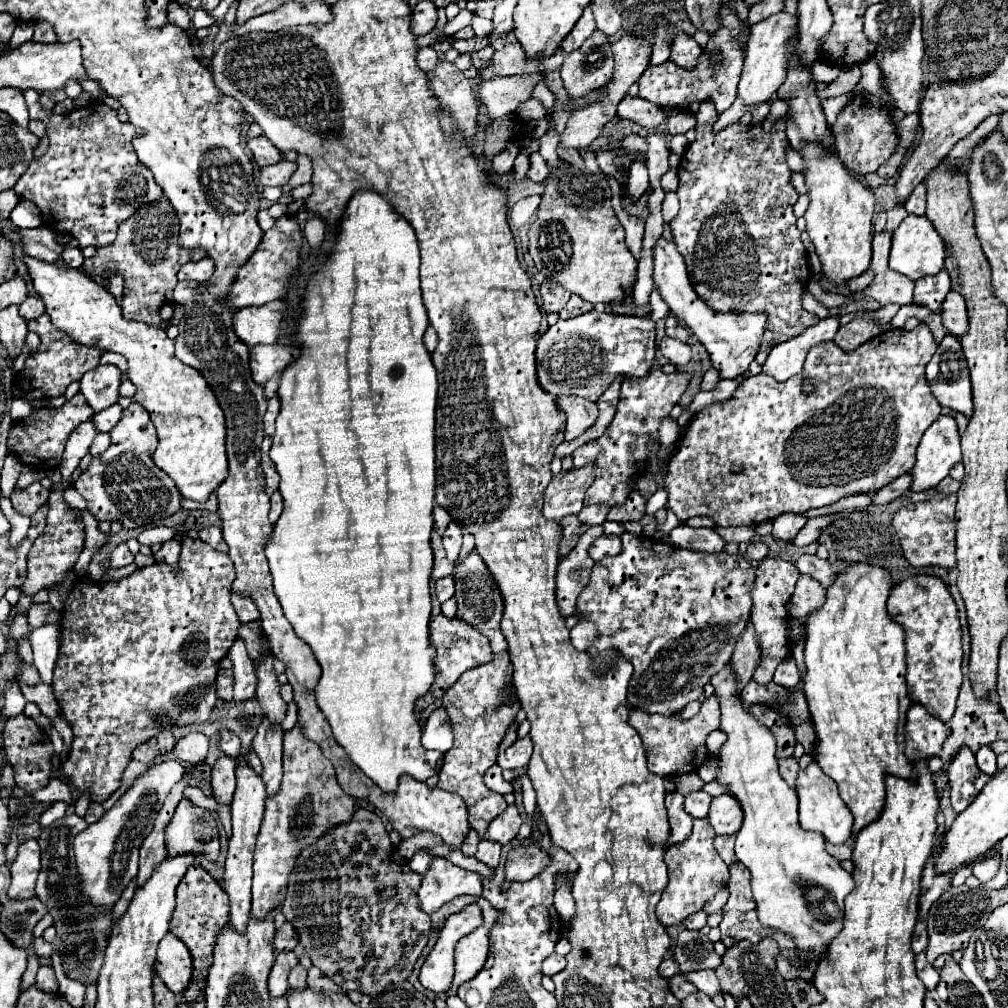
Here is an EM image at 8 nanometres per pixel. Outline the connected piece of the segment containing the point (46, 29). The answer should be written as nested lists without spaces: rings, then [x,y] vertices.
[[[37,21],[33,41],[37,41],[37,43],[57,43],[57,35],[55,35],[53,27],[49,27],[49,25],[51,23],[47,23],[47,21]]]

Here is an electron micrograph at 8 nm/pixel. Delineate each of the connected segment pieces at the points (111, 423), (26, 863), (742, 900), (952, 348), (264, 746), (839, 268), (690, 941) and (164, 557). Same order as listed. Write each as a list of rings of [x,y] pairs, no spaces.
[[[115,403],[113,407],[105,409],[105,411],[99,411],[93,415],[93,425],[97,431],[111,431],[115,427],[115,423],[121,419],[121,407]]]
[[[29,839],[19,845],[19,855],[11,865],[11,899],[29,899],[35,897],[35,881],[41,871],[41,851],[35,839]]]
[[[719,835],[719,837],[715,837],[715,849],[721,855],[721,859],[727,863],[729,873],[731,873],[729,883],[727,883],[727,887],[731,891],[731,897],[729,897],[727,905],[723,907],[723,921],[719,925],[721,935],[723,935],[721,941],[725,943],[725,947],[733,947],[741,939],[747,939],[751,943],[759,943],[763,937],[773,933],[769,927],[761,925],[759,919],[757,919],[757,905],[755,905],[755,899],[751,895],[751,885],[749,885],[749,869],[743,863],[739,863],[739,859],[735,857],[735,851],[733,851],[735,843],[733,843],[733,839],[735,839],[735,835]]]
[[[947,335],[939,343],[937,353],[927,365],[927,383],[941,407],[963,413],[967,419],[971,417],[971,381],[961,343],[955,337]]]
[[[265,717],[257,727],[257,735],[253,739],[253,751],[259,755],[263,763],[261,779],[267,785],[267,795],[273,797],[279,791],[283,777],[283,729],[281,725],[271,725]]]
[[[805,145],[801,153],[807,163],[805,181],[809,187],[809,209],[805,213],[807,233],[819,255],[823,275],[833,285],[843,285],[845,281],[861,275],[871,263],[871,219],[875,195],[869,187],[861,185],[855,175],[851,175],[835,153],[825,153],[819,145]]]
[[[689,929],[679,933],[677,945],[673,949],[673,959],[681,971],[717,969],[721,965],[721,957],[713,951],[713,943],[707,939],[707,935]]]
[[[171,539],[167,543],[161,545],[161,549],[155,553],[155,559],[159,563],[167,563],[177,571],[177,563],[179,563],[179,553],[181,553],[181,541]]]

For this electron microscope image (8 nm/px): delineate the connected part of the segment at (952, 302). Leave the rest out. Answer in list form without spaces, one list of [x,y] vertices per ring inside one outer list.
[[[951,291],[943,303],[943,315],[941,315],[943,327],[949,333],[955,335],[965,335],[969,329],[969,317],[967,317],[967,307],[965,307],[965,299],[957,293]]]

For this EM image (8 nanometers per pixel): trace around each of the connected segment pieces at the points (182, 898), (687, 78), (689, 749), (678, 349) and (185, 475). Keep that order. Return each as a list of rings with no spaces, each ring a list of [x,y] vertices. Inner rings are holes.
[[[191,865],[177,887],[177,907],[171,919],[171,933],[175,933],[193,955],[193,979],[189,987],[183,991],[181,1001],[195,1005],[195,1001],[205,993],[205,979],[209,975],[209,967],[213,965],[213,947],[221,929],[229,923],[229,897],[221,889],[221,885],[201,867]]]
[[[723,5],[721,9],[721,31],[713,35],[707,43],[707,49],[701,53],[701,59],[693,71],[685,71],[677,67],[673,61],[665,61],[661,65],[649,65],[639,79],[639,97],[653,101],[661,107],[679,107],[695,113],[701,101],[711,99],[719,113],[727,111],[737,97],[737,83],[743,71],[743,51],[741,51],[741,33],[743,27],[737,15]]]
[[[711,695],[703,703],[701,711],[691,719],[665,717],[665,715],[657,715],[657,713],[649,715],[645,711],[633,709],[633,711],[629,711],[629,723],[643,739],[651,773],[661,775],[661,777],[677,777],[677,775],[685,775],[685,773],[695,773],[707,759],[707,749],[705,749],[707,735],[719,727],[717,697]]]
[[[667,335],[659,341],[659,349],[661,349],[663,357],[669,359],[671,363],[675,363],[677,367],[687,365],[689,359],[691,359],[691,349],[689,349],[689,345],[687,345],[687,343],[681,343],[681,341],[673,339],[673,337],[667,337]]]
[[[25,255],[23,261],[31,275],[33,289],[43,299],[55,327],[67,331],[67,335],[81,345],[115,351],[129,361],[129,381],[137,387],[133,399],[149,411],[157,429],[159,447],[153,453],[155,465],[177,483],[177,489],[185,499],[205,503],[229,475],[225,453],[225,413],[205,377],[175,357],[175,343],[165,335],[165,329],[127,321],[113,295],[81,269],[47,263],[29,255]]]

